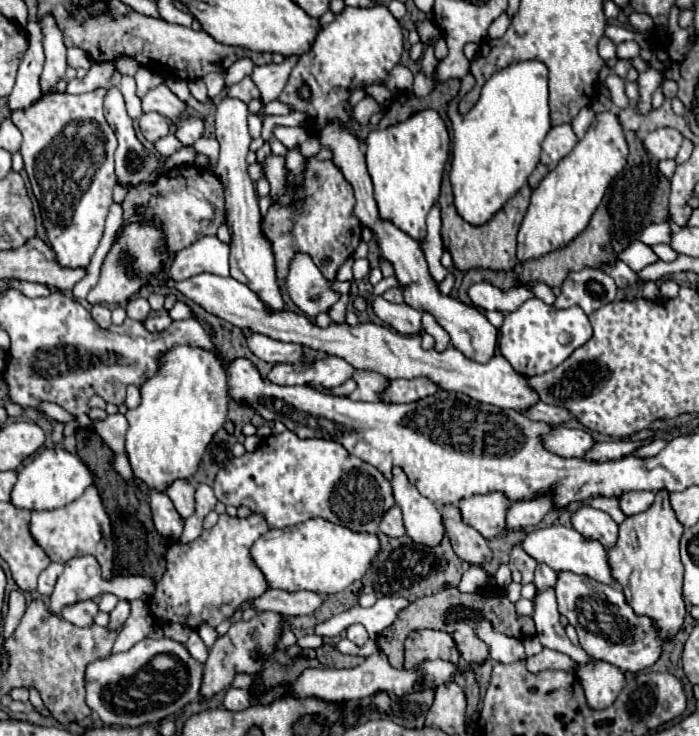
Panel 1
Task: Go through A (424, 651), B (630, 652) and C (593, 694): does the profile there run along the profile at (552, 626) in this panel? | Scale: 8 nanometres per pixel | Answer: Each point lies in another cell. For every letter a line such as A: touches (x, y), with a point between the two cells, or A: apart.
A: apart
B: touches (556, 602)
C: touches (586, 663)

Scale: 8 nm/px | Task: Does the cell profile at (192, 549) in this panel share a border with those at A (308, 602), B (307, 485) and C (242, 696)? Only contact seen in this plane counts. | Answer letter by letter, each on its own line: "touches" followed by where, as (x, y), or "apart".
A: touches (260, 595)
B: touches (263, 517)
C: apart

